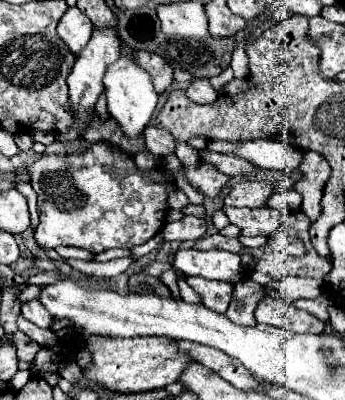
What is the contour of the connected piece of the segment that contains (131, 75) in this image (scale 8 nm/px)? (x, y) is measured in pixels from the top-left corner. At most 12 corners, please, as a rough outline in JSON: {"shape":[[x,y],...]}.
{"shape":[[127,52],[107,68],[109,116],[125,138],[149,126],[157,94]]}

